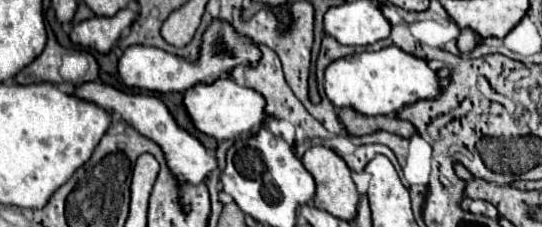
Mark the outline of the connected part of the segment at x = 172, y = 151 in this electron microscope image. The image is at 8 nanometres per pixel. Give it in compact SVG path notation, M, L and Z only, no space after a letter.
M88 81L88 83L78 85L74 89L74 97L90 101L90 103L96 103L98 107L102 107L108 113L120 113L120 117L130 127L134 127L136 131L140 131L140 135L144 135L144 137L152 139L156 145L160 145L160 149L164 151L166 167L168 167L168 171L172 173L172 177L176 179L178 185L184 185L184 183L198 185L198 183L202 183L206 179L206 175L212 169L216 169L214 155L208 155L204 145L196 137L188 135L184 129L180 129L176 125L176 121L172 119L170 111L166 109L166 105L160 99L150 97L150 95L130 95L130 93L118 91L118 89L110 87L110 85L104 85L100 81Z

